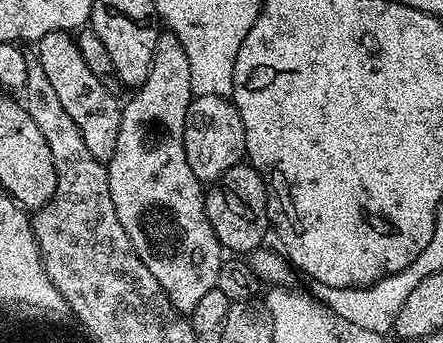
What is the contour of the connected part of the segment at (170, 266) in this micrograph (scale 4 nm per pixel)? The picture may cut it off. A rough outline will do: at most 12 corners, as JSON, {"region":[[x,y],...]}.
{"region":[[174,34],[122,105],[107,163],[133,251],[176,310],[223,247],[183,148],[195,95]]}

